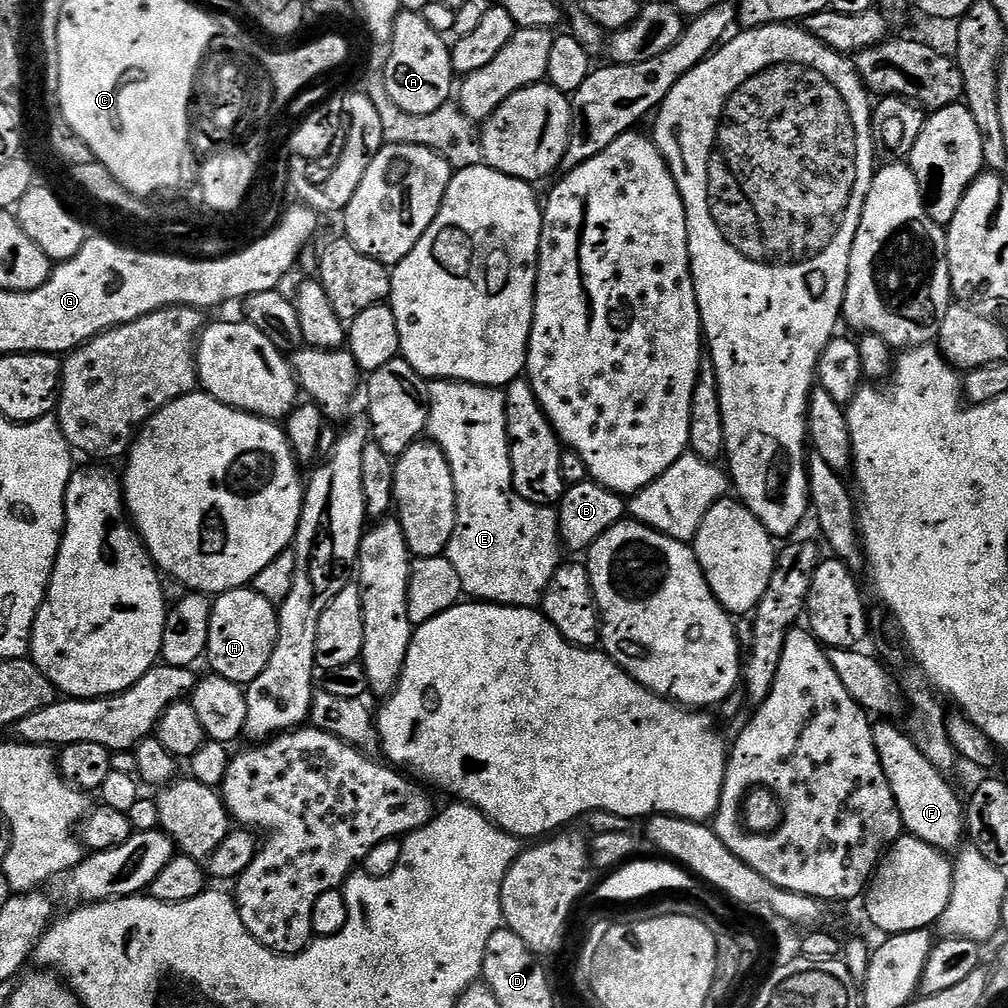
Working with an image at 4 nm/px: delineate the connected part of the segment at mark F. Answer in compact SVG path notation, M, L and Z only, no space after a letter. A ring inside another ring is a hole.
M892 722L873 723L872 737L878 762L896 799L903 831L942 853L955 853L960 839L963 841L966 836L966 816L961 800L959 802L948 785L947 778L943 776L945 773L935 768L926 758L926 754L922 754L911 735L907 736L902 729L895 728Z

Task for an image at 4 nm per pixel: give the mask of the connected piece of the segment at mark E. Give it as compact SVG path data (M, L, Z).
M459 380L431 381L428 384L426 432L431 443L438 445L442 454L446 454L446 462L454 474L456 525L446 555L450 566L458 570L458 578L464 587L463 595L476 602L502 604L505 608L536 608L544 599L550 578L562 563L562 545L556 527L557 509L526 502L526 498L514 490L503 391Z

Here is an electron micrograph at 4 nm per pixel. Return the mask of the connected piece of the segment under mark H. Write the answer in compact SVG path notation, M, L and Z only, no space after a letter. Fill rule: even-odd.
M235 588L229 592L219 593L212 600L210 614L210 634L206 661L215 675L226 678L230 682L247 686L266 670L266 662L270 662L270 654L274 654L274 646L278 642L278 626L280 614L277 605L266 602L262 594L253 588Z

